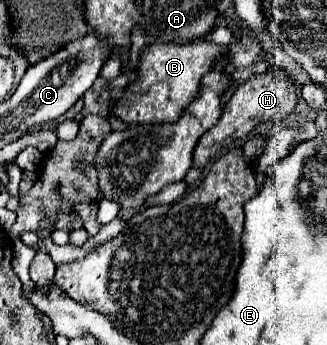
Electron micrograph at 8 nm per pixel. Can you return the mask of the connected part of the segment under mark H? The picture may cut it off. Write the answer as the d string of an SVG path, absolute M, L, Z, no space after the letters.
M276 67L276 69L270 69L266 75L252 75L228 99L228 103L224 105L224 113L222 113L220 121L200 137L200 141L198 141L196 149L194 149L194 157L192 157L194 163L192 165L198 167L198 169L204 169L204 165L220 149L224 149L226 145L230 145L230 143L246 137L260 121L282 121L284 117L288 117L294 111L296 103L298 103L298 97L290 89L290 79L286 77L284 69Z

